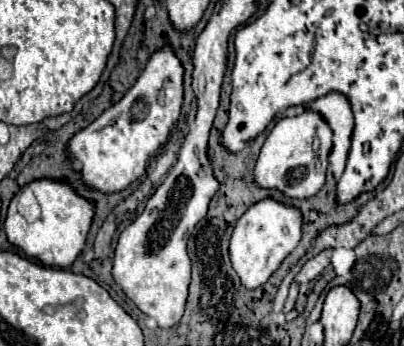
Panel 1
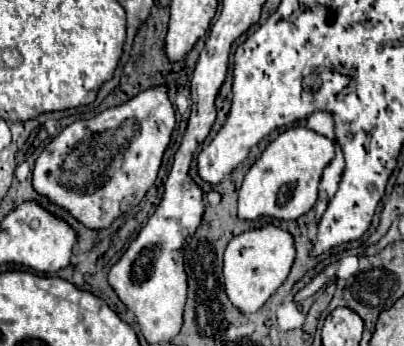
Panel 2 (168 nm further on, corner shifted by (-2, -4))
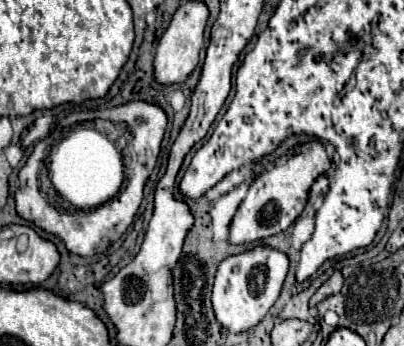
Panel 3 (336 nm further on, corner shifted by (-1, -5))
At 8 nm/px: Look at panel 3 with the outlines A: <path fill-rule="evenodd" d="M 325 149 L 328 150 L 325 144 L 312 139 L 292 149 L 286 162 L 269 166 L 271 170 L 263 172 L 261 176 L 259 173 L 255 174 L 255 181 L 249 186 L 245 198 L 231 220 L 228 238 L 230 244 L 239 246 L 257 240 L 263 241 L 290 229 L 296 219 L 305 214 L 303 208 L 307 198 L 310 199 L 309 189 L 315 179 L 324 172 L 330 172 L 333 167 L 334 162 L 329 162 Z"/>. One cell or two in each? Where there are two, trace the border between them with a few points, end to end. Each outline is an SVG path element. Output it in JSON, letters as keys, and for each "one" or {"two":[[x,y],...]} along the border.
{"A":"one"}

